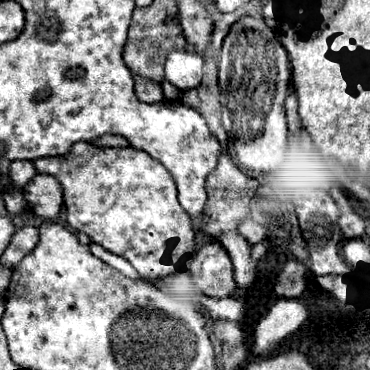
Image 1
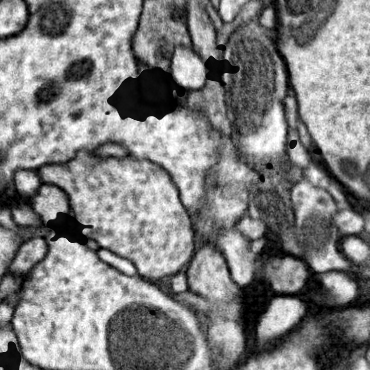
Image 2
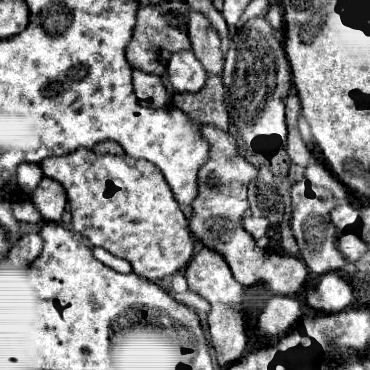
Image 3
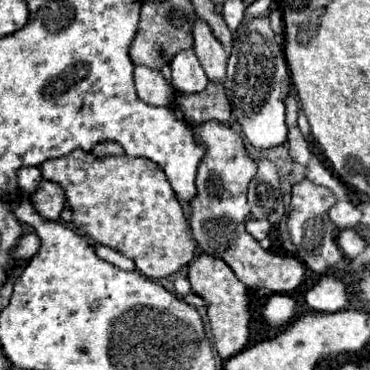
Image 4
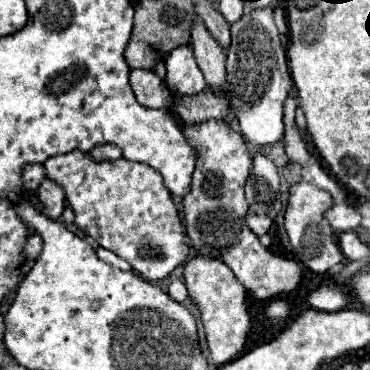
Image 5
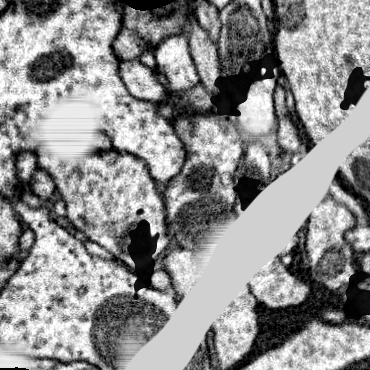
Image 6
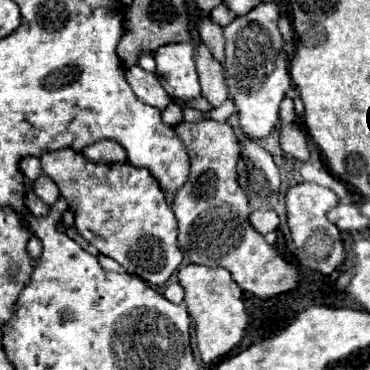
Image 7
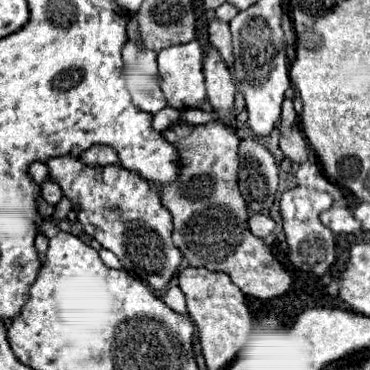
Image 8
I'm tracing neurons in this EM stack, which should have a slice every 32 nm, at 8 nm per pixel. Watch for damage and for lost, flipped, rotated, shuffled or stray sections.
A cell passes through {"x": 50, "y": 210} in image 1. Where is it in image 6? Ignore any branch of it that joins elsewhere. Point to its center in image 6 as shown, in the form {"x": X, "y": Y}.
{"x": 42, "y": 184}

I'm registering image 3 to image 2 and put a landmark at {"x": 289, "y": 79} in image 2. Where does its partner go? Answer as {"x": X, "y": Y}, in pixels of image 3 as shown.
{"x": 292, "y": 78}

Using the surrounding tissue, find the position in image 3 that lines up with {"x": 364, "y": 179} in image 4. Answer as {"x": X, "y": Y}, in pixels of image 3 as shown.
{"x": 362, "y": 181}

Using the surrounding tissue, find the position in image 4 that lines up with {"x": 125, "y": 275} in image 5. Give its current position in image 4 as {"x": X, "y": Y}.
{"x": 127, "y": 273}

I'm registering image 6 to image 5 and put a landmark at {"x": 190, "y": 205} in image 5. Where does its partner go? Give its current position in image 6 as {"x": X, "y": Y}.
{"x": 177, "y": 197}

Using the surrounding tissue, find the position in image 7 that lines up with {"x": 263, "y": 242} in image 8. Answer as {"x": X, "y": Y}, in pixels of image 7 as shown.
{"x": 267, "y": 238}

